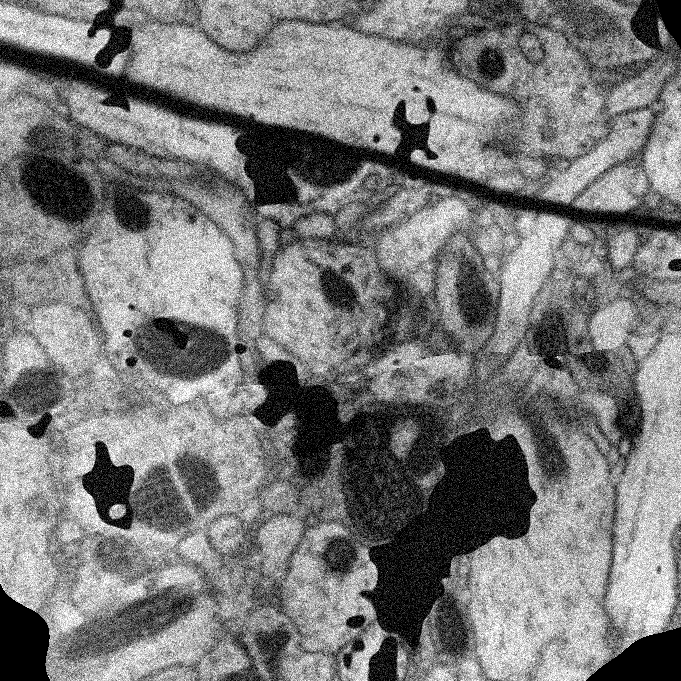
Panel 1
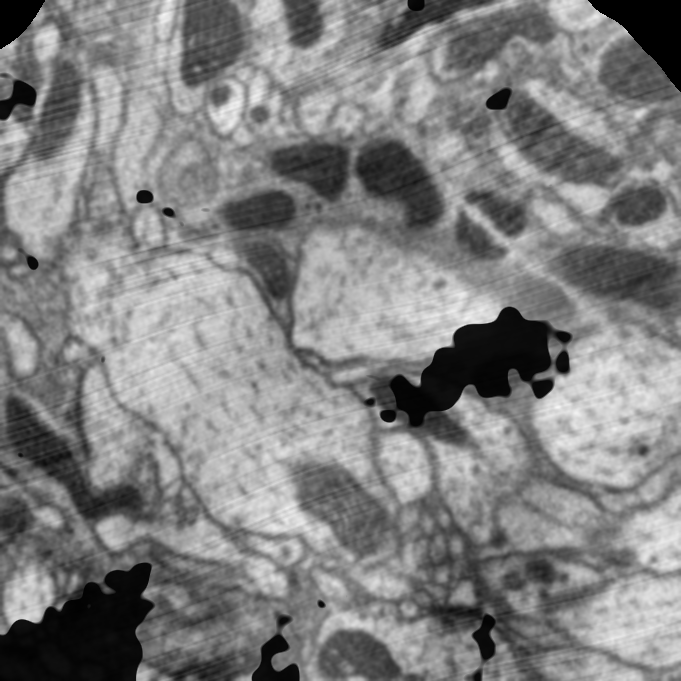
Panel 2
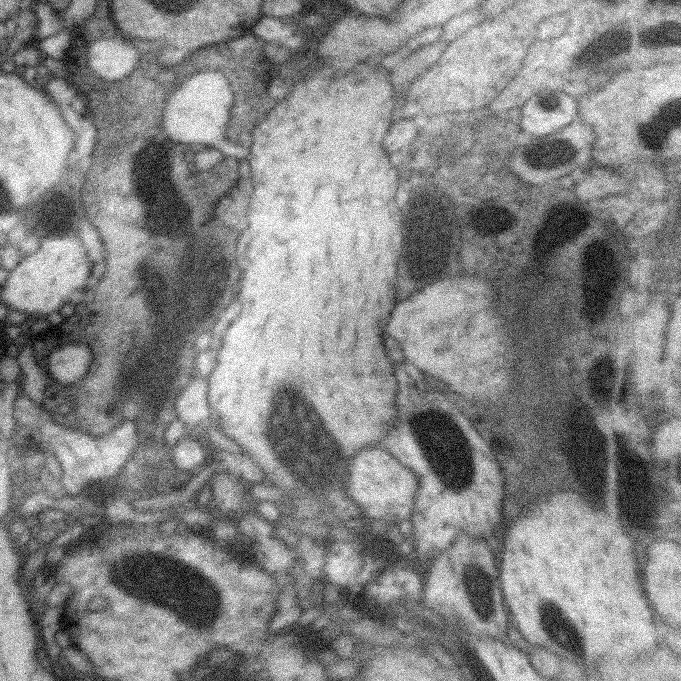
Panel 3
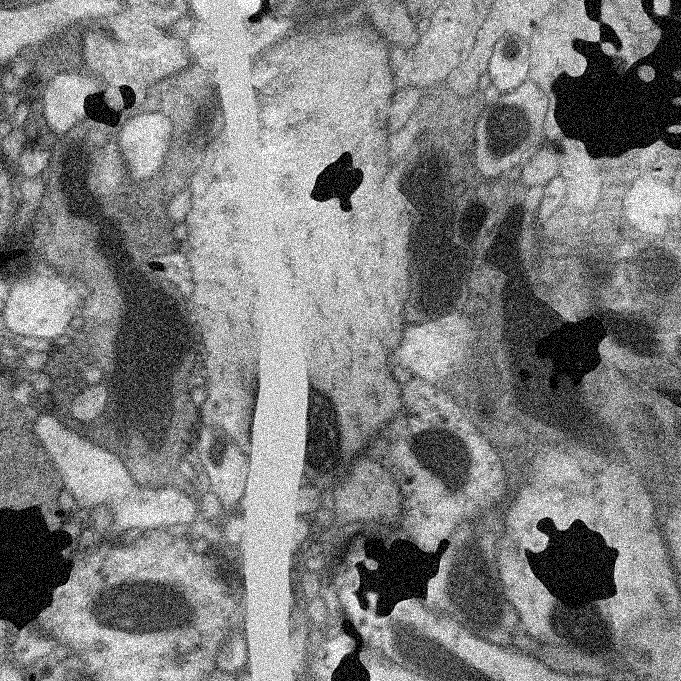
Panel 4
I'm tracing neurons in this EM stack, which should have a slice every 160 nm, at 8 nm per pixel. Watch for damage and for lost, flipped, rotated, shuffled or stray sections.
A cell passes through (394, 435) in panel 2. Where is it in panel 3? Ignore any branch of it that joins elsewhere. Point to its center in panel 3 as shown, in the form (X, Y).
(384, 486)

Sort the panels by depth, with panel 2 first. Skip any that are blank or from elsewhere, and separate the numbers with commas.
2, 3, 4, 1

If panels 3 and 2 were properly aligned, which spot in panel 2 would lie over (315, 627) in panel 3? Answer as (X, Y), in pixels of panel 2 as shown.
(435, 613)

